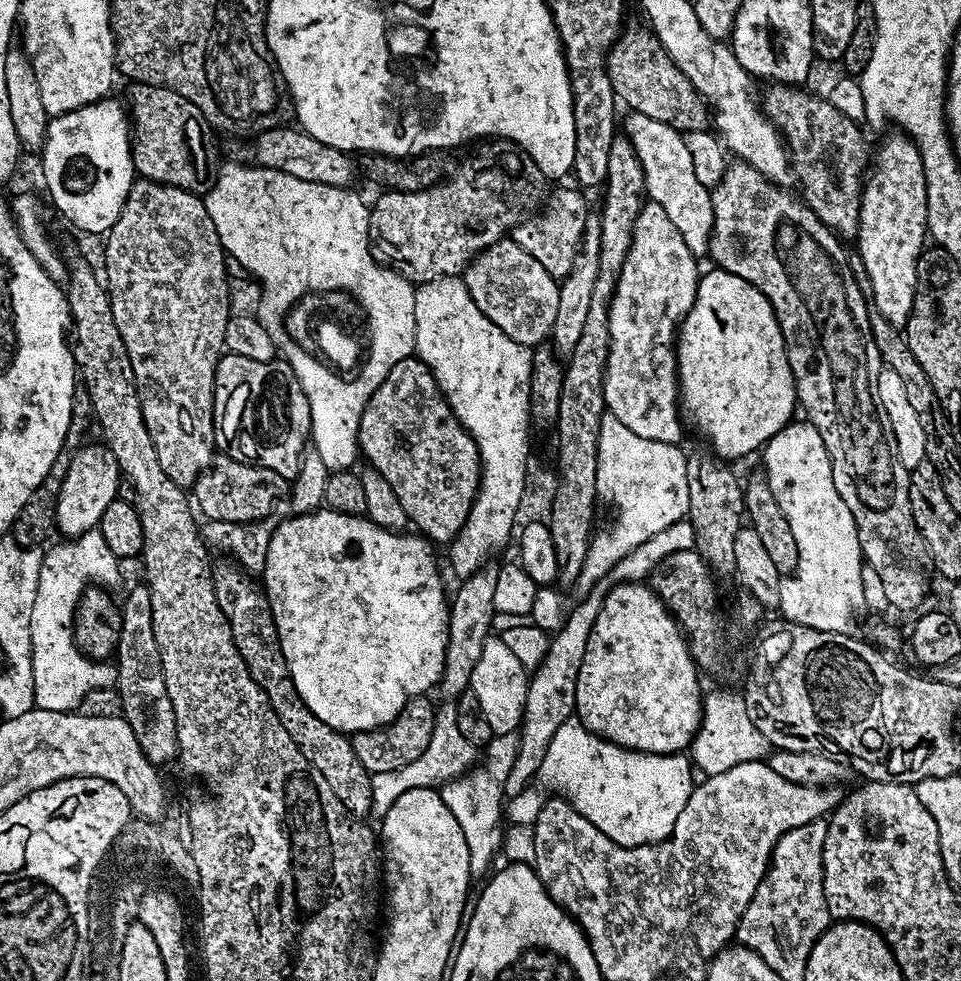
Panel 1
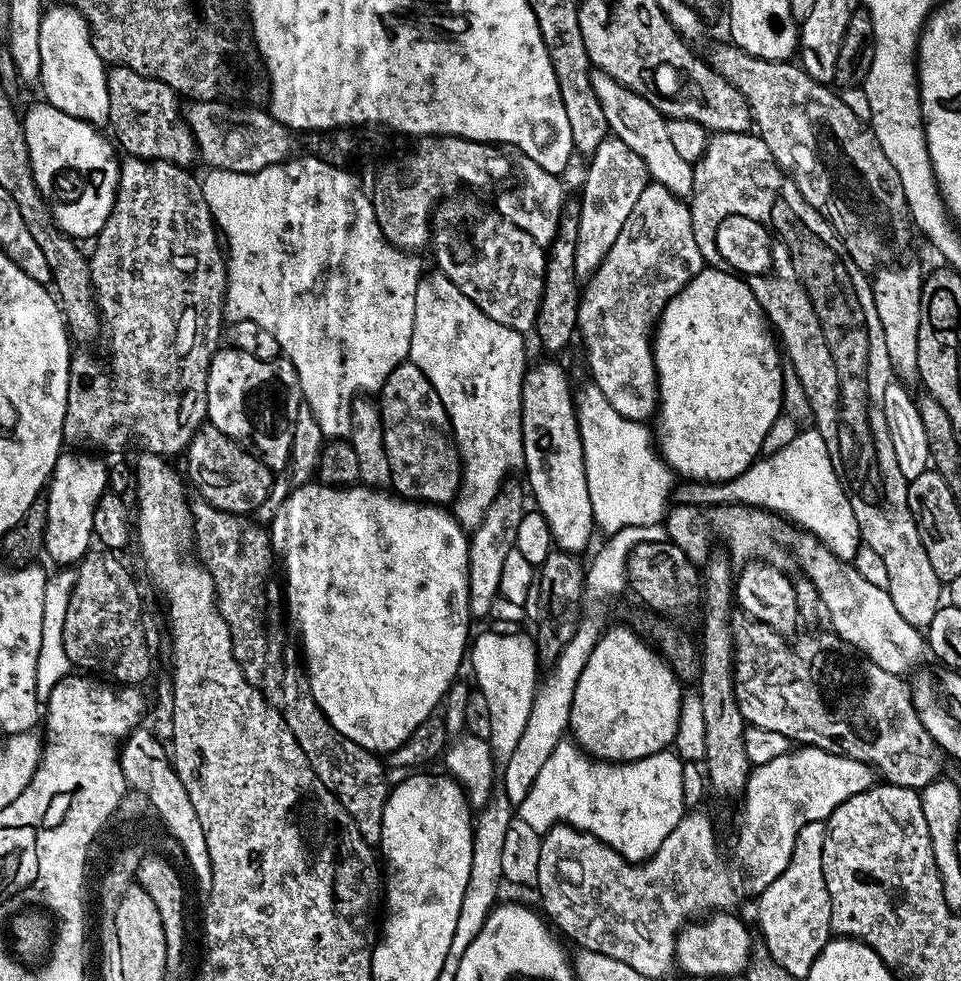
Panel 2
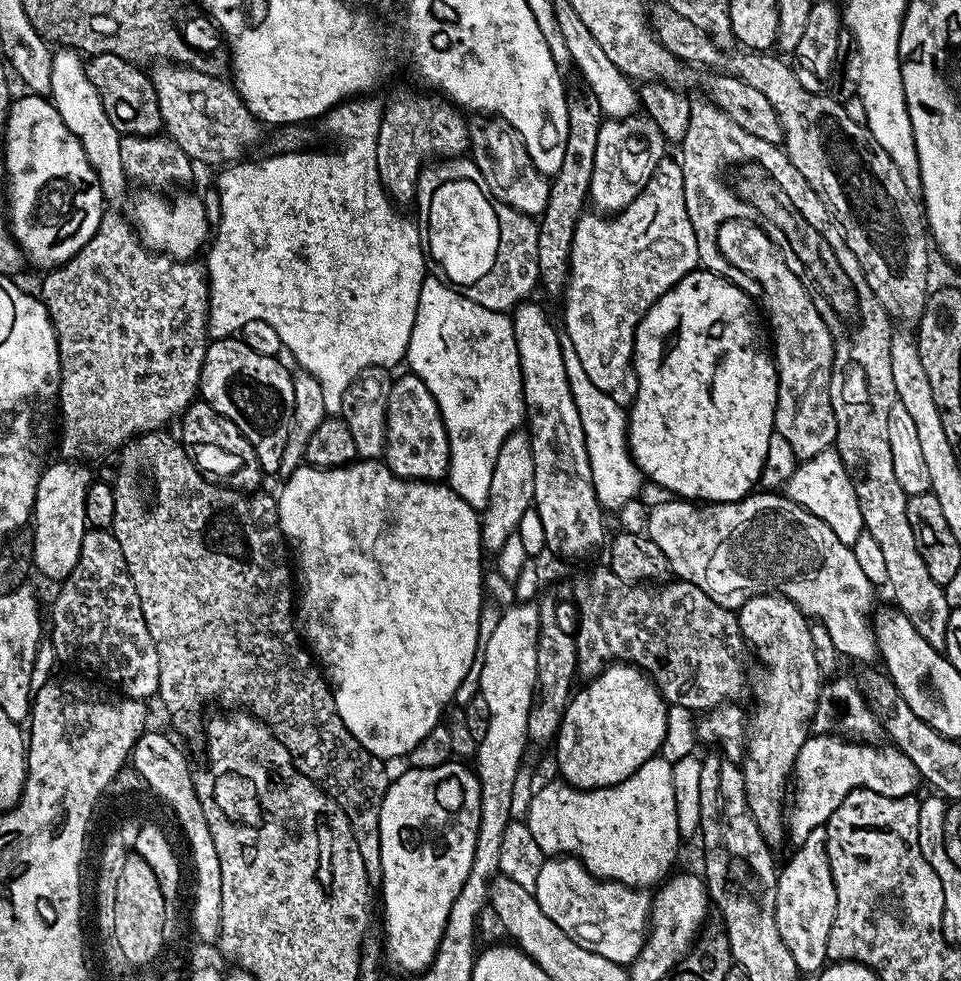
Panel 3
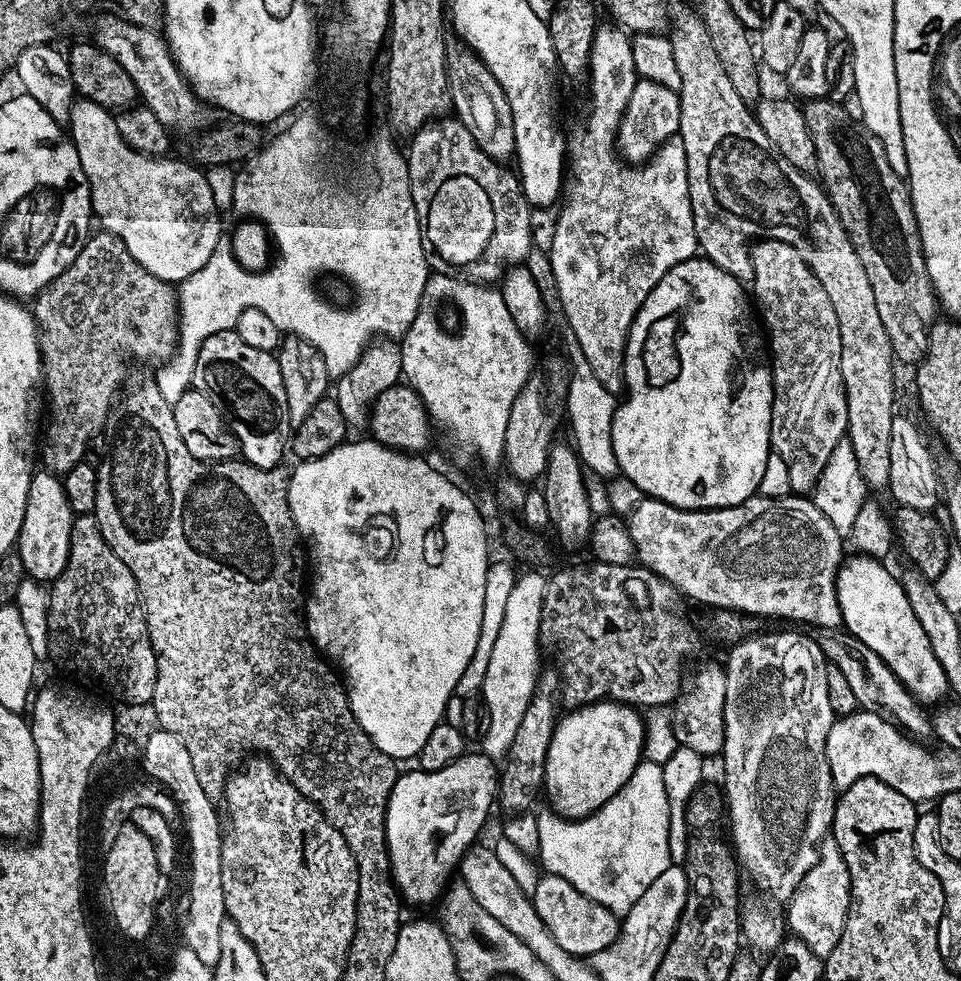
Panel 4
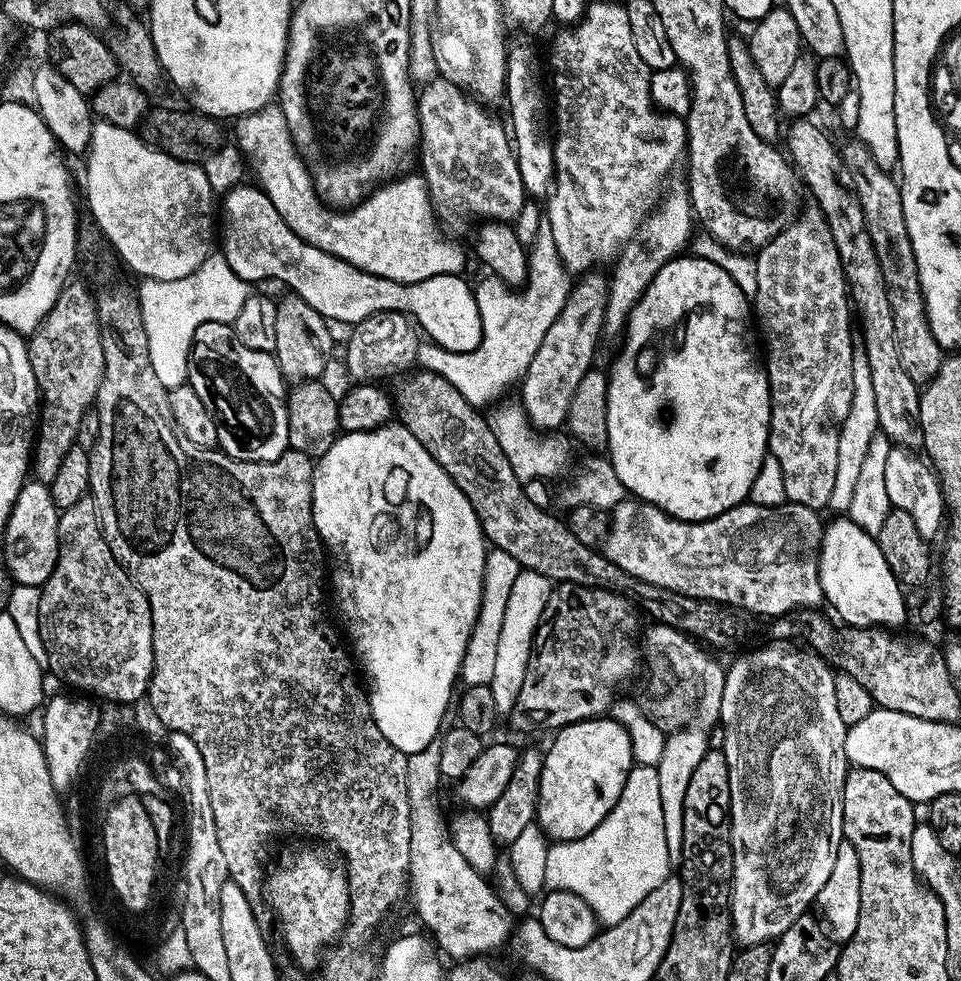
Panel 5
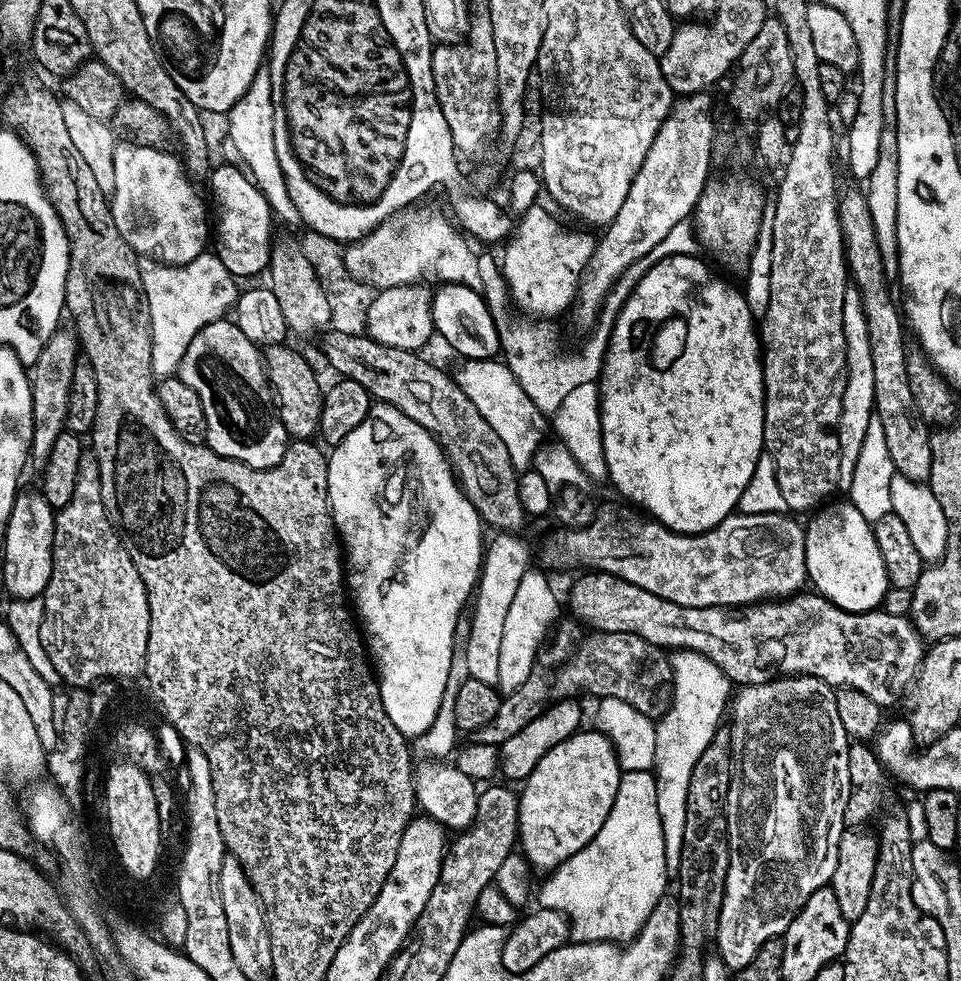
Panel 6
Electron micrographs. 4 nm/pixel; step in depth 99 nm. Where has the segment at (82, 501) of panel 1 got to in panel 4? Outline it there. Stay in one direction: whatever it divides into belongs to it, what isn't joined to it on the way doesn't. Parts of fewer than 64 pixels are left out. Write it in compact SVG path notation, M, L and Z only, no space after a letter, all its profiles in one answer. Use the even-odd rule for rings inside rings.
M37 471L30 482L26 514L22 518L20 537L14 545L14 551L22 558L24 571L31 579L51 582L60 577L70 554L73 519L74 513L64 489L63 479L54 472Z

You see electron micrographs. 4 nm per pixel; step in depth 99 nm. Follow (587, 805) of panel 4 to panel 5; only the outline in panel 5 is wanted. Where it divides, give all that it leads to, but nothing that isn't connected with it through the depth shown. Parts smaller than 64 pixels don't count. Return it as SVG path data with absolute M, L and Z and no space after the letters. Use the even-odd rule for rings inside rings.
M597 718L566 726L553 736L556 737L553 738L552 745L543 753L544 765L536 803L535 823L539 824L549 841L577 840L598 827L618 802L634 767L630 734L626 734L626 730L617 720Z

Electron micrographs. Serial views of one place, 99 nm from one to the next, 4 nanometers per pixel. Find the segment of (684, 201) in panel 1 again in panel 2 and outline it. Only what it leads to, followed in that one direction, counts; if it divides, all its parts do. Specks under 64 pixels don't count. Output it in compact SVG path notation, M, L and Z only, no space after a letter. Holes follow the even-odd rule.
M593 71L592 81L594 82L594 94L598 94L598 102L602 102L602 110L606 113L609 133L622 142L626 142L626 146L630 146L630 150L634 150L634 154L642 158L649 177L655 183L666 186L666 190L670 190L678 197L691 197L692 164L686 162L686 158L681 158L674 151L674 146L670 142L670 133L666 130L668 125L666 117L657 108L650 106L646 98L634 94L634 90L610 78L610 74Z

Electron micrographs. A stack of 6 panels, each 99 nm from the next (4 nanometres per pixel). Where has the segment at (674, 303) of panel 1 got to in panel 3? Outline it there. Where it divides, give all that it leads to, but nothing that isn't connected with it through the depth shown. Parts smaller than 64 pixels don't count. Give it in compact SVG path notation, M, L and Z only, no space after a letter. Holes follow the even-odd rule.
M661 159L642 194L628 208L611 218L600 214L581 216L570 246L562 332L574 342L590 382L621 406L631 405L636 394L632 351L640 319L662 294L687 272L697 271L700 264L694 226L690 226L686 213L682 170L675 159L668 159Z

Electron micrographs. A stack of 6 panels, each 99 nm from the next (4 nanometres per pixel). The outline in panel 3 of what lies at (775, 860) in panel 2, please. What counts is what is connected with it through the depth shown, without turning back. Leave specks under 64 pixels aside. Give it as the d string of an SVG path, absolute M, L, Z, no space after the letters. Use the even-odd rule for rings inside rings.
M812 734L805 740L800 747L800 753L796 759L794 769L794 788L796 784L796 793L791 793L790 804L792 800L792 809L786 812L786 832L790 837L792 835L793 845L799 846L806 838L810 838L810 830L827 825L828 819L838 810L838 806L850 794L853 788L865 788L874 790L874 794L882 794L886 798L902 798L911 796L917 790L918 777L914 762L906 758L900 749L895 746L888 748L876 748L872 742L857 742L851 738L845 738L839 734Z

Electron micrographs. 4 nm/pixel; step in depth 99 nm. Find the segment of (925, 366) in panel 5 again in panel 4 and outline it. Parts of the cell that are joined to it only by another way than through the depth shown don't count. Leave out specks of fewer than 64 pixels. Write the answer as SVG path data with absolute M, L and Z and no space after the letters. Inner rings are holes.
M827 98L810 100L803 105L803 110L810 138L814 142L816 168L821 176L819 179L870 278L870 290L874 290L878 318L882 318L892 355L897 361L909 360L912 366L919 365L928 352L928 330L937 319L938 301L936 291L932 289L932 279L926 270L918 222L905 177L894 174L890 162L886 162L886 150L882 150L882 142L871 136L867 128L852 120L843 104L836 104Z

